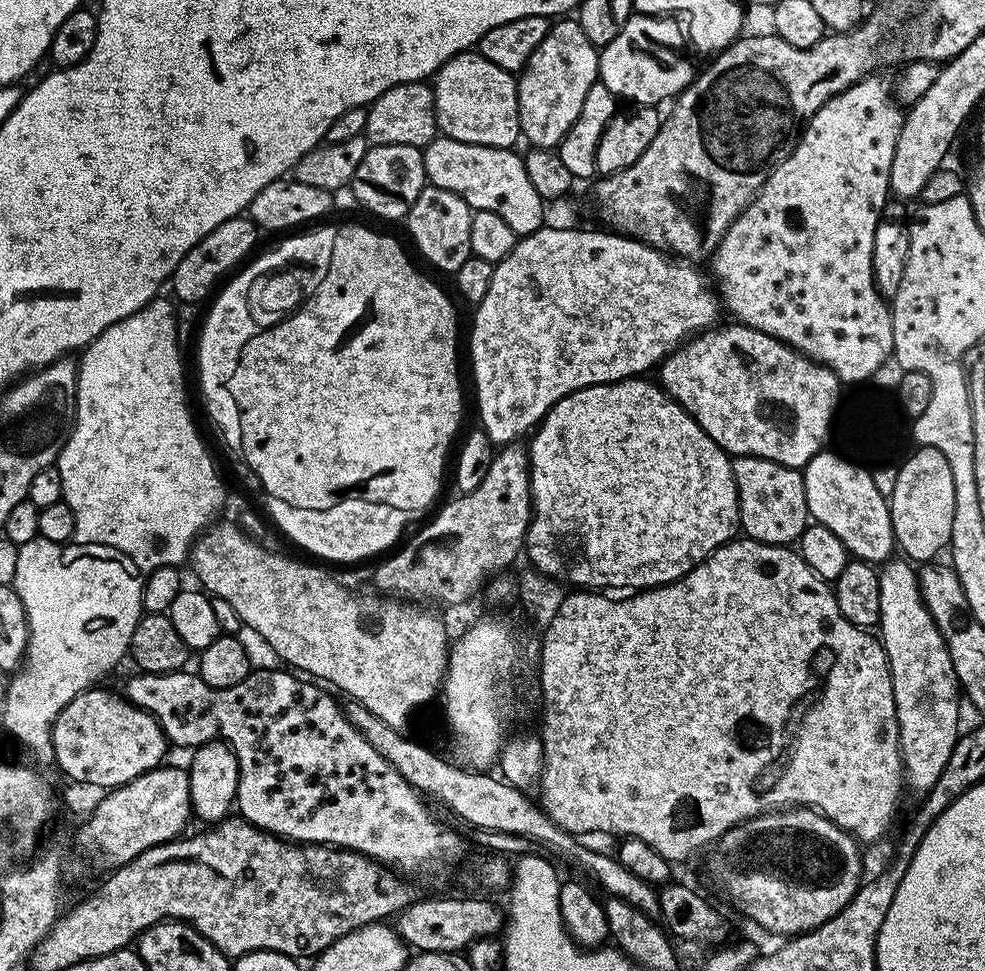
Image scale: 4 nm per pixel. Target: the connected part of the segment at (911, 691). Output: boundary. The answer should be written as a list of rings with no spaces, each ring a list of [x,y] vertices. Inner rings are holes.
[[[890,558],[879,569],[878,636],[887,655],[891,684],[894,690],[895,716],[899,724],[900,758],[904,764],[905,783],[911,790],[923,794],[932,789],[950,760],[950,754],[960,737],[958,710],[962,692],[955,676],[952,660],[939,629],[927,610],[918,584],[915,567],[904,558]]]

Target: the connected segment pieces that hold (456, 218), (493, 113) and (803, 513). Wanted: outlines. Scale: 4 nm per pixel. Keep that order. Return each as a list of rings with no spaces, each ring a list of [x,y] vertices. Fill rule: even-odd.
[[[425,186],[418,194],[414,206],[408,211],[406,225],[416,248],[436,268],[454,274],[462,262],[472,255],[470,246],[470,222],[473,209],[461,196],[450,190]]]
[[[469,50],[460,52],[454,58],[447,60],[441,66],[439,72],[434,76],[434,91],[436,94],[436,126],[443,135],[448,136],[452,140],[458,142],[470,142],[471,144],[481,144],[482,146],[490,146],[491,148],[512,148],[515,140],[521,139],[520,115],[518,114],[518,94],[516,93],[517,77],[513,73],[502,70],[498,66],[494,66],[494,62],[490,62],[485,56],[480,55],[479,51]]]
[[[738,456],[732,460],[732,473],[740,503],[739,531],[763,544],[788,546],[799,541],[810,523],[803,471],[766,458]]]

